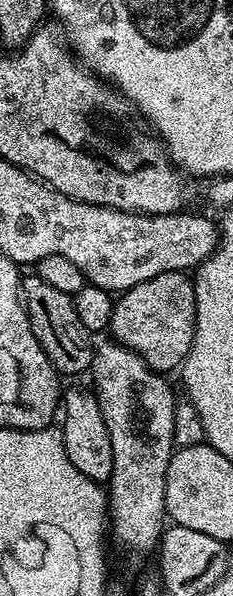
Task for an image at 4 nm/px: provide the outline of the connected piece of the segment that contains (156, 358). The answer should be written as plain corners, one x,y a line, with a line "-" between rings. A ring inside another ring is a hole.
172,270
143,280
114,301
108,333
112,341
131,348
152,370
176,371
182,365
195,336
197,309
195,288
188,273

